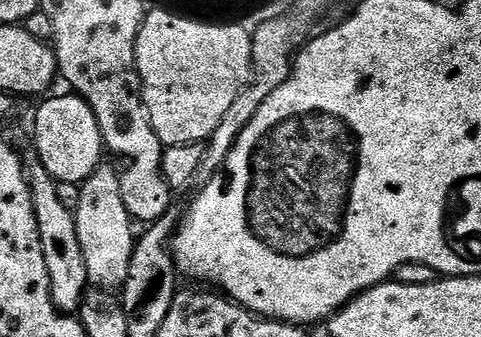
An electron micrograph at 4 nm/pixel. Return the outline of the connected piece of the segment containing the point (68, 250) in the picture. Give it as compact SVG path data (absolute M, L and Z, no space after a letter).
M28 150L22 157L32 195L35 221L38 223L39 239L45 256L46 271L50 277L51 299L57 310L69 315L75 314L83 304L89 288L86 259L78 240L76 216L73 210L63 206L57 193L56 181L46 170L35 150Z

